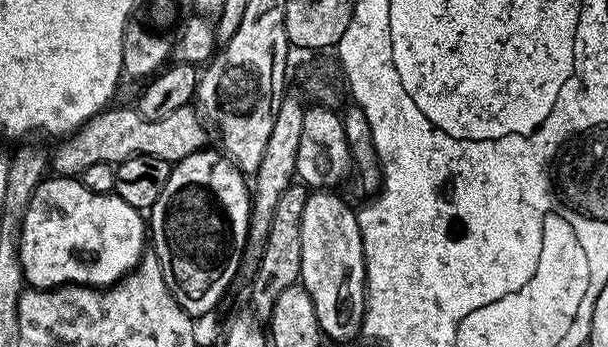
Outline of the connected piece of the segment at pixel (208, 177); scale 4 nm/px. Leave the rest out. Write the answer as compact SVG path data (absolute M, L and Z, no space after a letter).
M204 149L195 151L172 166L169 181L161 189L161 197L149 212L149 243L157 261L161 261L161 273L165 273L165 285L169 285L171 295L192 317L207 315L223 299L223 294L231 287L239 262L245 259L248 250L247 230L250 228L252 194L244 172L223 154L222 150Z

